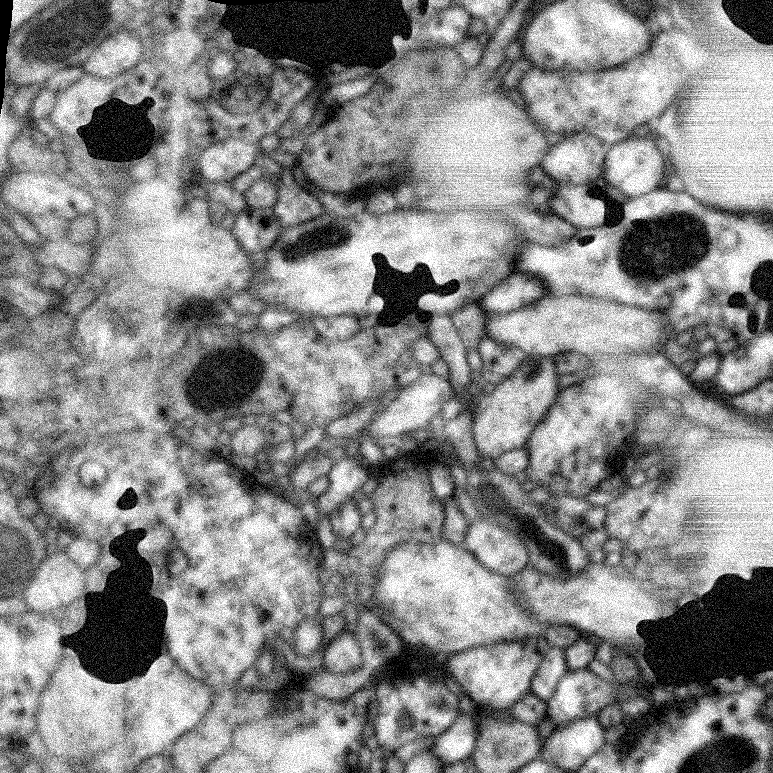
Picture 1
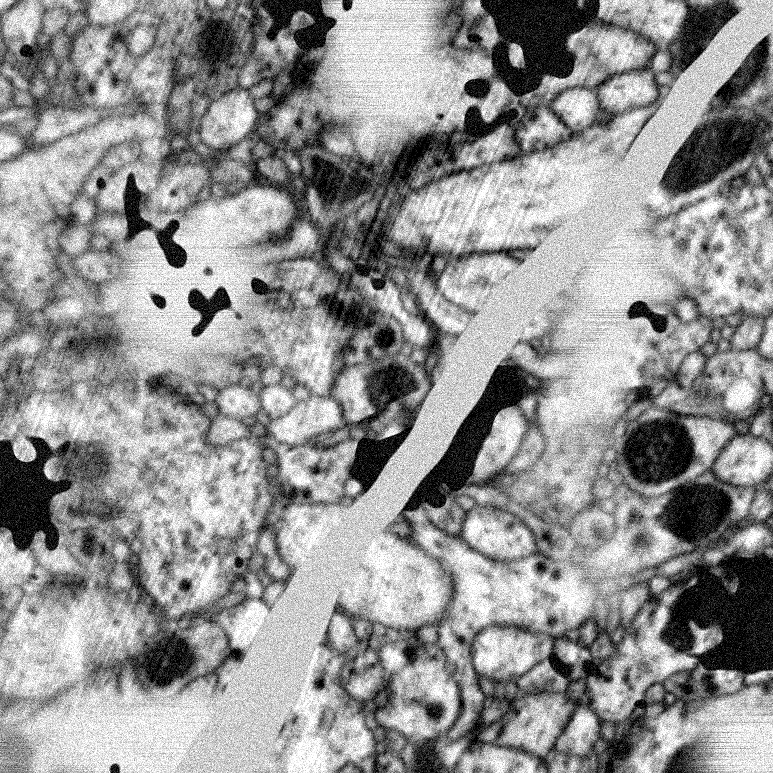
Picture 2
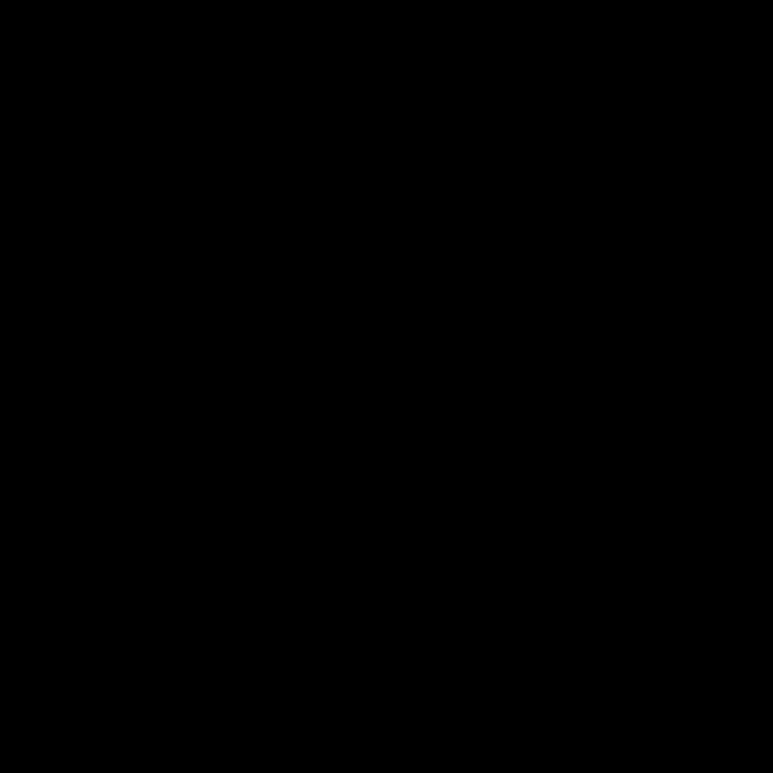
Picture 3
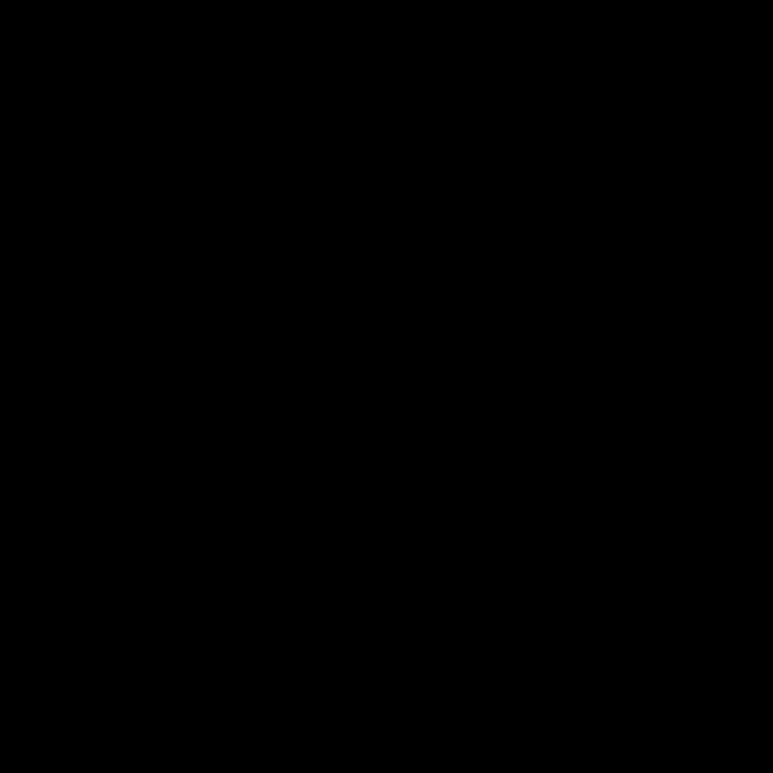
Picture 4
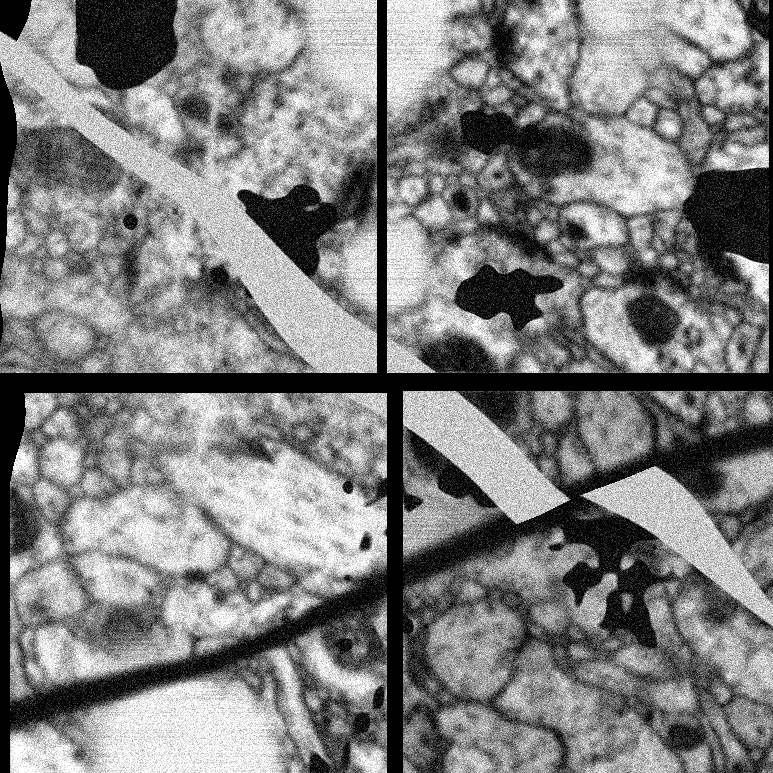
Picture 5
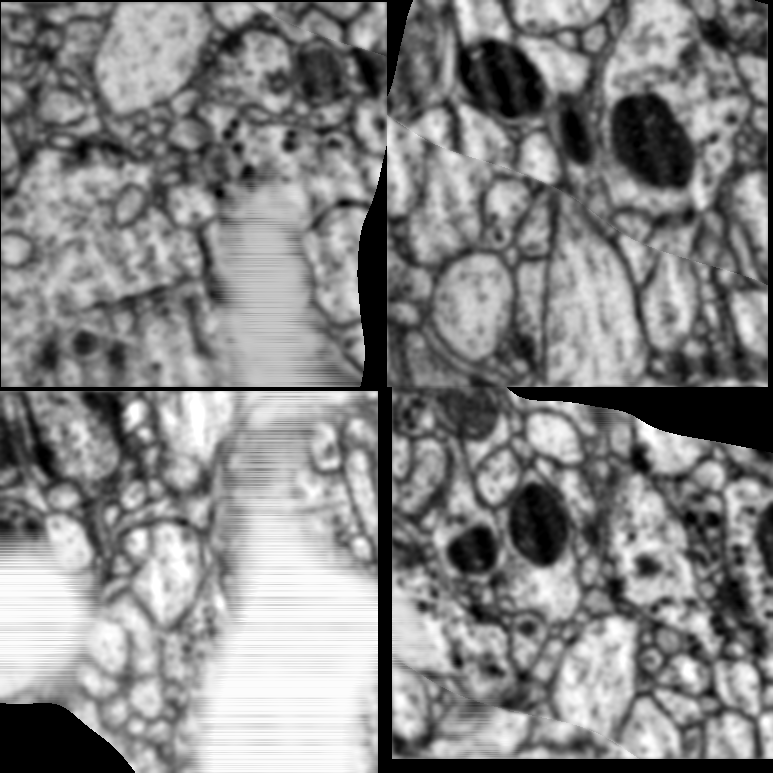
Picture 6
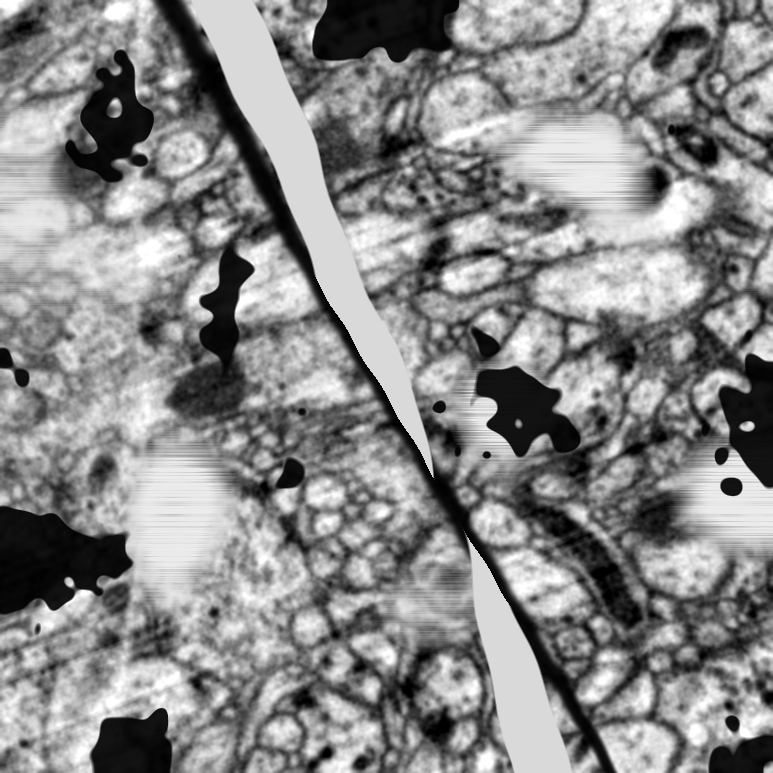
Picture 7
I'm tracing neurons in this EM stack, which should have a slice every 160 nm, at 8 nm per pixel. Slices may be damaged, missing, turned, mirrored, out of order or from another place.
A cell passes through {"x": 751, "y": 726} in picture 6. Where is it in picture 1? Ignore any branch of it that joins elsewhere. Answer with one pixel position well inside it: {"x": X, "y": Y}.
{"x": 502, "y": 747}

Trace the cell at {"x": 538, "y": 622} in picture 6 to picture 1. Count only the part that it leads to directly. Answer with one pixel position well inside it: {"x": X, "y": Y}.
{"x": 573, "y": 516}

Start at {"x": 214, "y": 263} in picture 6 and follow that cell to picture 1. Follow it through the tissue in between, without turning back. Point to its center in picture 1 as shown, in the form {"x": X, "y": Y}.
{"x": 189, "y": 754}

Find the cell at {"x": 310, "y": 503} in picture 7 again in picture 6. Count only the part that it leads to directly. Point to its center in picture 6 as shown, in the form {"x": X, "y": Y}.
{"x": 13, "y": 97}

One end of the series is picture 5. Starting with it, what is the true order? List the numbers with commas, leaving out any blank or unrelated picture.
5, 7, 1, 6, 2

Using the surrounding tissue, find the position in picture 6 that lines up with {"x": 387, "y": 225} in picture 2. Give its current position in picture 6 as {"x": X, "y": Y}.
{"x": 203, "y": 403}

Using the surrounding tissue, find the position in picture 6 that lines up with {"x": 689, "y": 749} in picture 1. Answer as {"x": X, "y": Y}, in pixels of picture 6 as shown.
{"x": 769, "y": 579}

